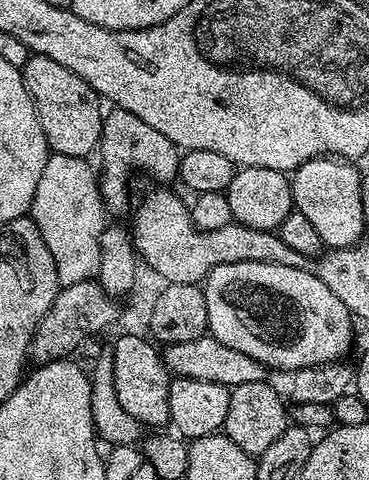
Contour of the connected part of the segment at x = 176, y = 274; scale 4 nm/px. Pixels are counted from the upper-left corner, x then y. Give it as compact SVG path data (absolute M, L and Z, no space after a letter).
M160 184L157 190L148 190L136 206L136 220L130 224L130 233L135 241L137 255L159 275L166 276L169 284L203 283L208 273L222 264L239 262L269 262L286 268L305 265L305 258L294 248L282 244L279 233L258 228L246 228L231 221L226 228L200 230L194 224L189 203L183 202L167 185Z

